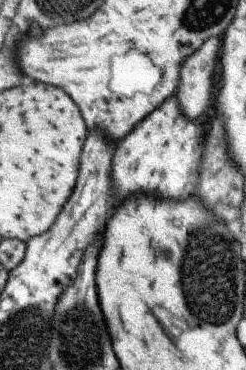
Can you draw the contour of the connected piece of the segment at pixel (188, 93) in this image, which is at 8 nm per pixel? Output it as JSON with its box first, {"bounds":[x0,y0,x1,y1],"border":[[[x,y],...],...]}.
{"bounds":[174,38,219,120],"border":[[[207,38],[179,68],[179,84],[174,92],[179,112],[194,120],[211,102],[211,72],[215,66],[219,38]]]}

